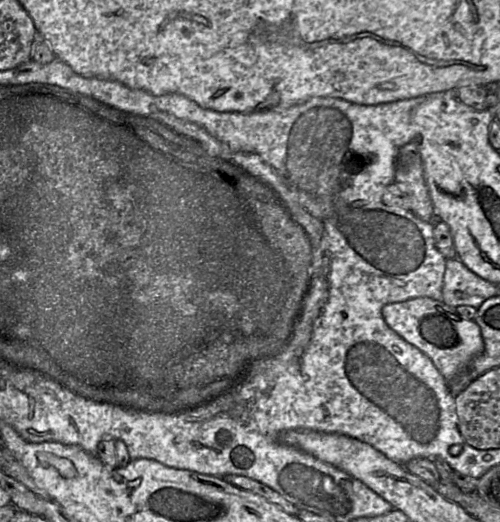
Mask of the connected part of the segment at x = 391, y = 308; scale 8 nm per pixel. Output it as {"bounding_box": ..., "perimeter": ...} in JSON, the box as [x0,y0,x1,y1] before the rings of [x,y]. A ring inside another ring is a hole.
{"bounding_box":[382,297,484,382],"perimeter":[[[417,297],[389,303],[383,306],[382,316],[393,331],[431,359],[447,382],[483,352],[484,344],[479,326],[474,320],[461,318],[456,307],[450,307],[442,301]]]}

